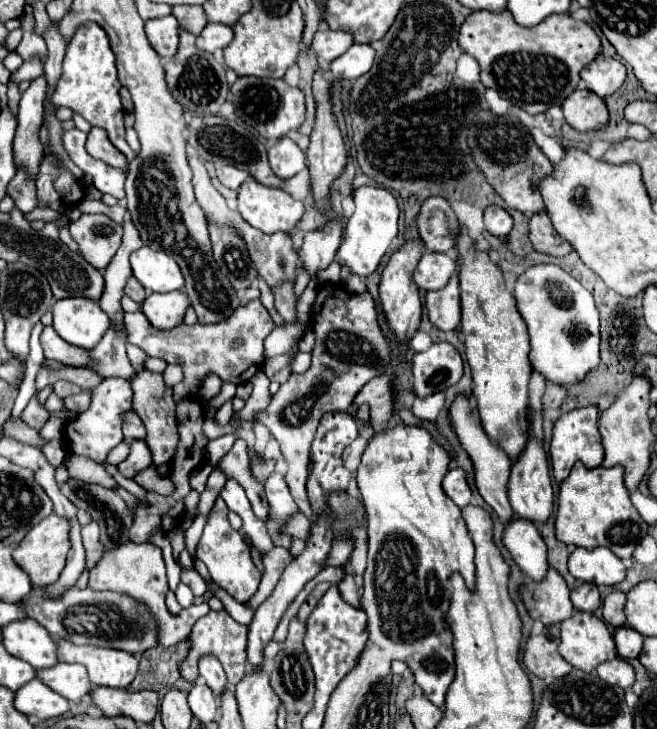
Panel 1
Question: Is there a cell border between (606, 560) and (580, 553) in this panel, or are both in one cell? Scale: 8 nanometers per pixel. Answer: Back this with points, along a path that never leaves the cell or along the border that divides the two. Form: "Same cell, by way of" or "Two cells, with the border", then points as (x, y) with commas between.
Same cell, by way of (600, 557)

